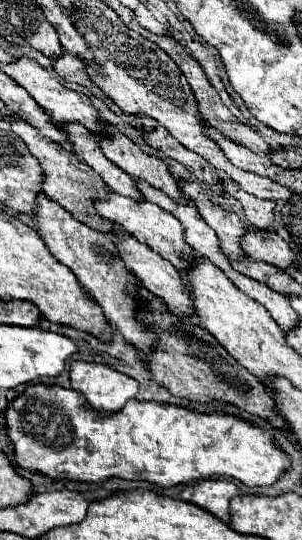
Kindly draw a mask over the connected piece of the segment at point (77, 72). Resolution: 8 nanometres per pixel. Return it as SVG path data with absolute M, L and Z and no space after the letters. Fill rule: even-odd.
M65 52L61 58L55 58L55 60L53 60L53 70L55 70L61 78L65 78L65 80L69 80L69 82L75 82L75 84L87 88L89 94L99 96L101 100L105 100L105 94L87 78L87 74L85 74L85 70L83 70L83 66L81 66L81 62L77 60L75 54Z

